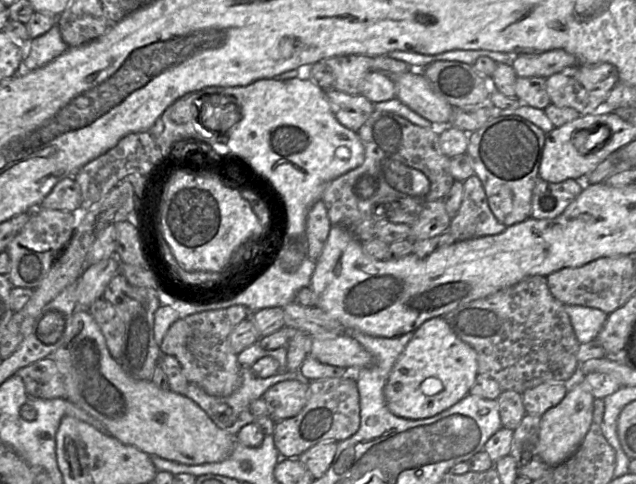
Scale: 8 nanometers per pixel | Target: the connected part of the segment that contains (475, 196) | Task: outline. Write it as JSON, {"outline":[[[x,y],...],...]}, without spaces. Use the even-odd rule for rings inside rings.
{"outline":[[[473,174],[463,182],[463,187],[460,208],[451,218],[448,229],[454,239],[462,241],[503,232],[506,226],[492,213],[479,177]]]}

